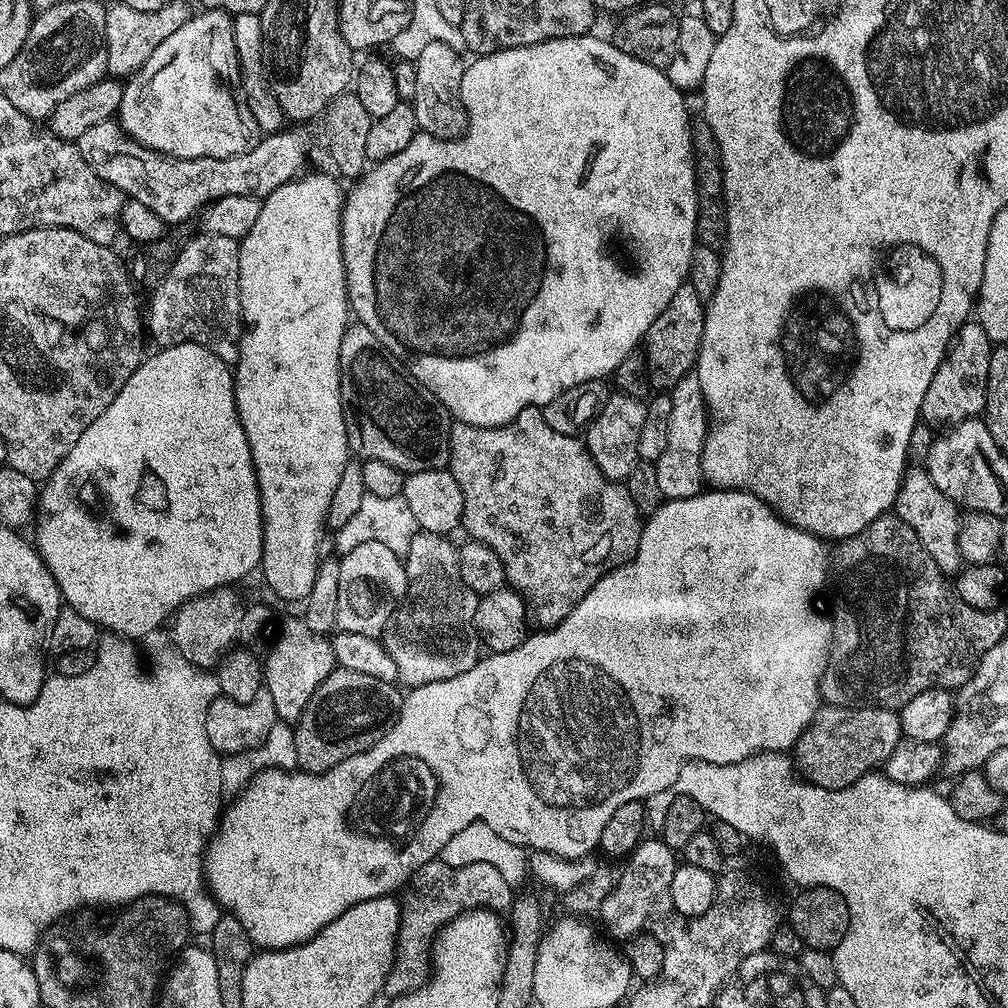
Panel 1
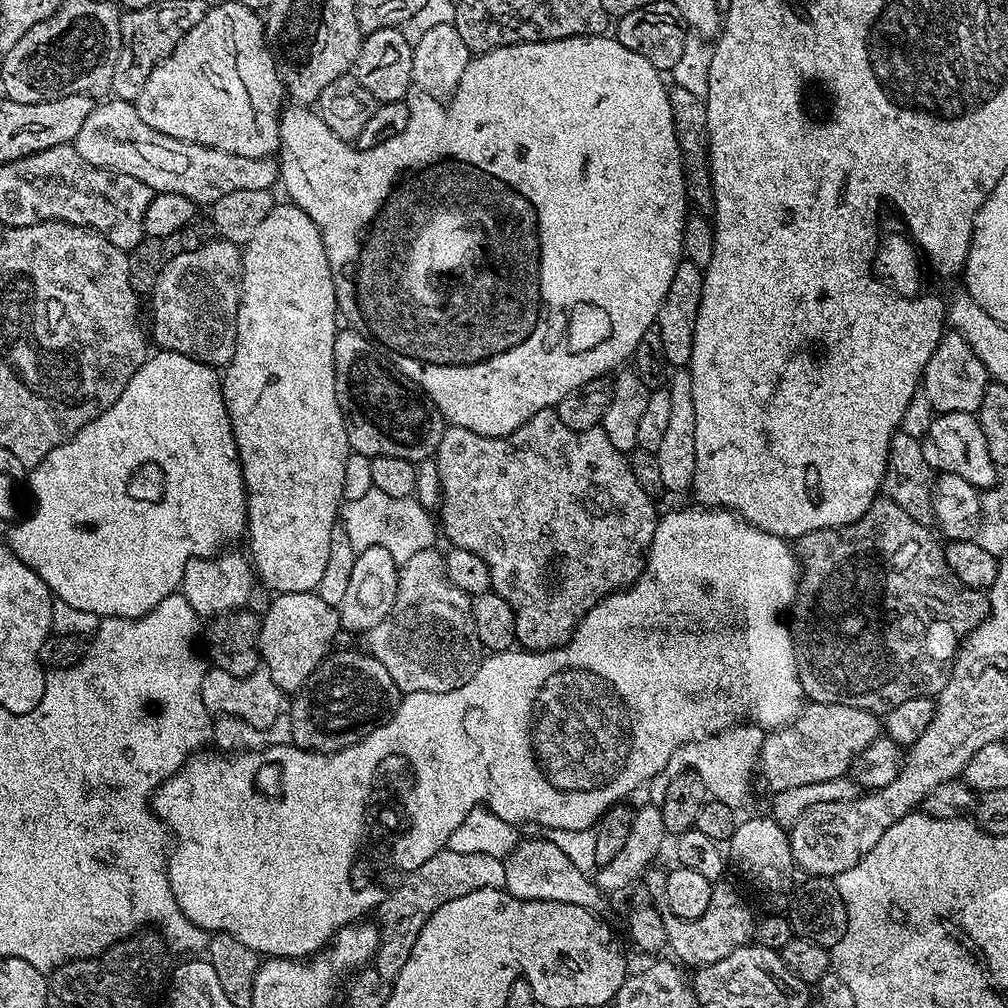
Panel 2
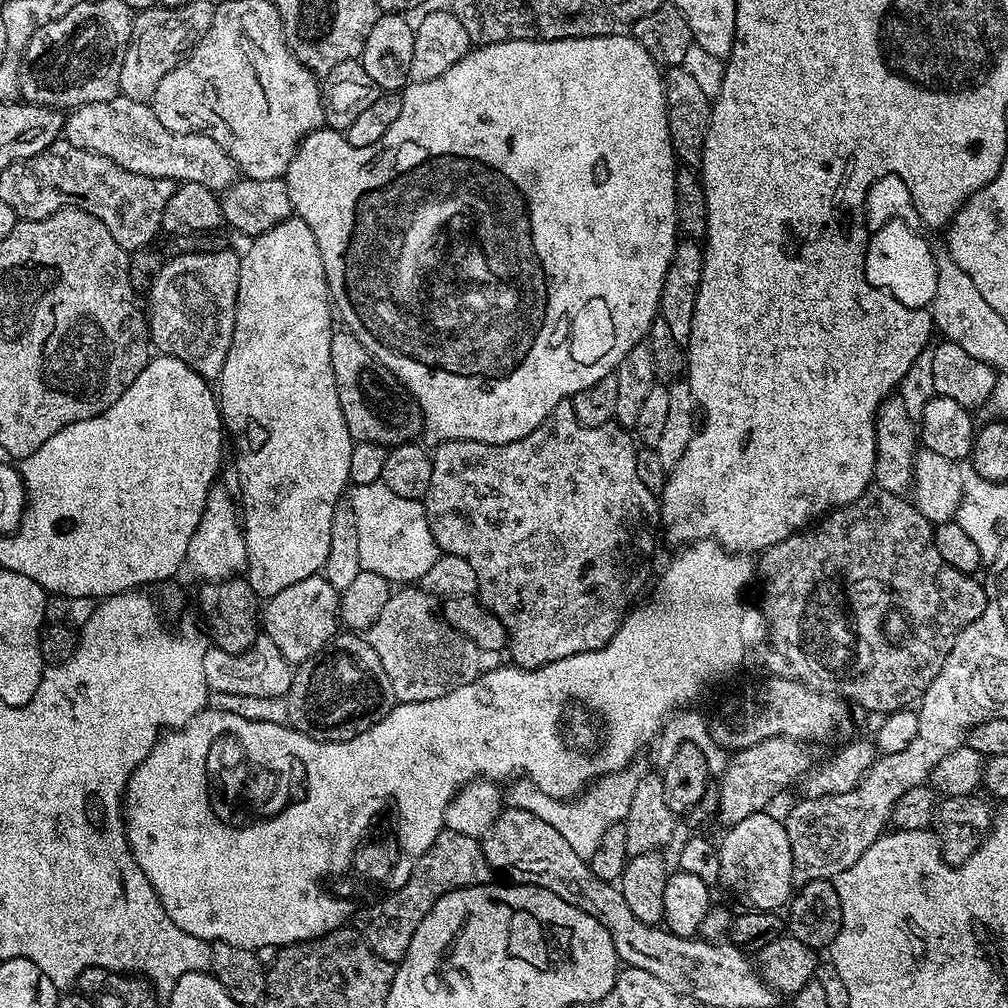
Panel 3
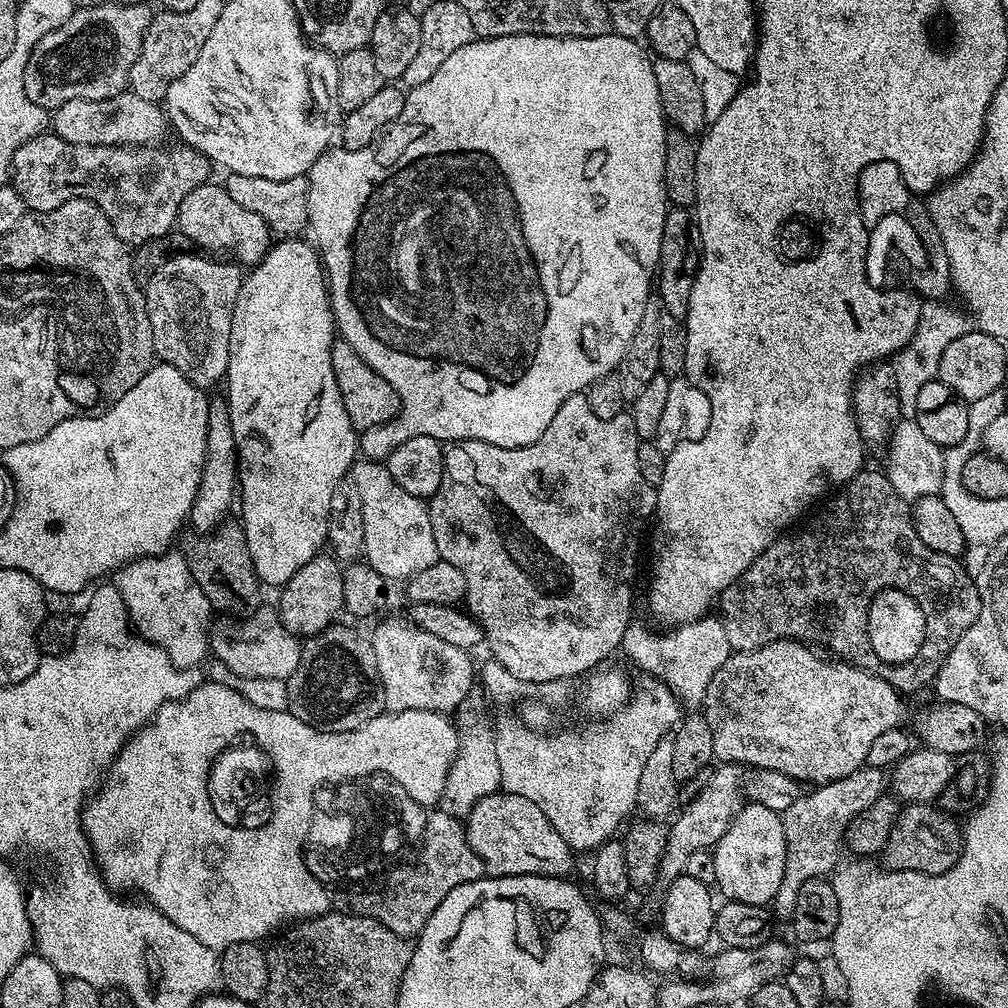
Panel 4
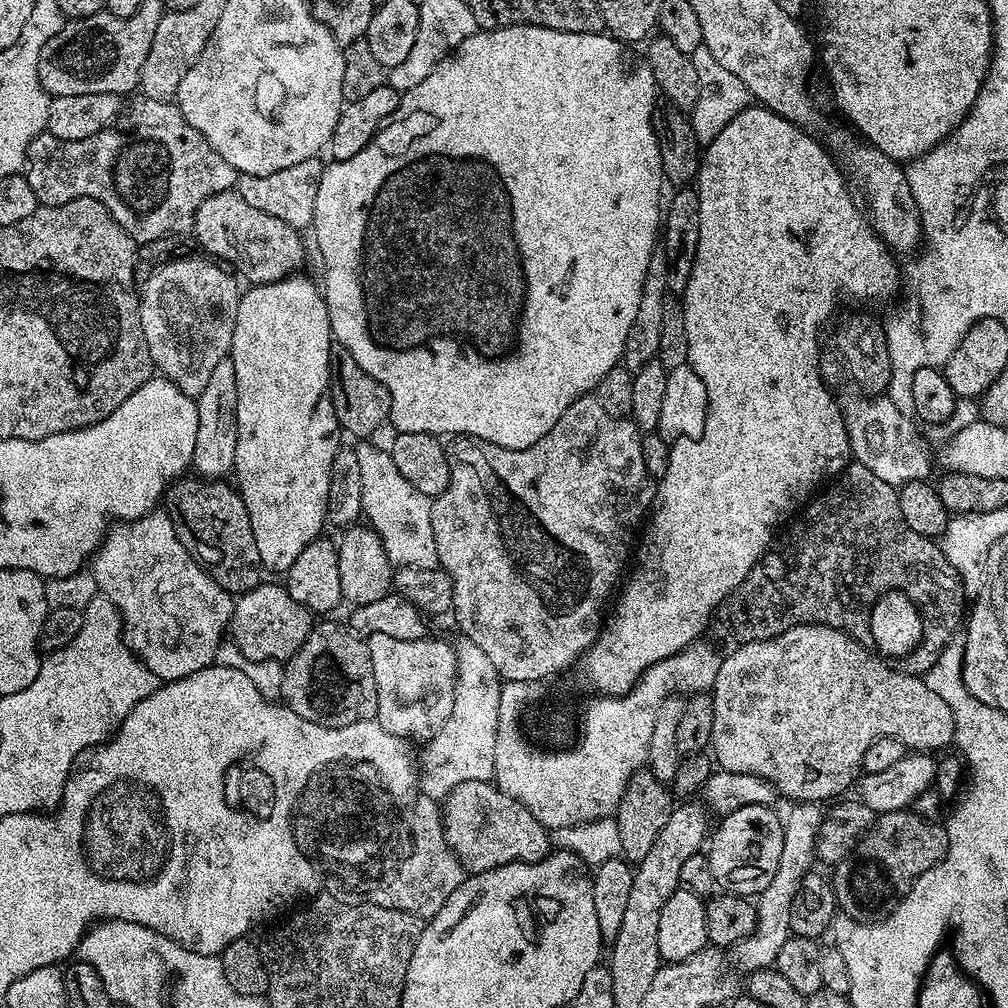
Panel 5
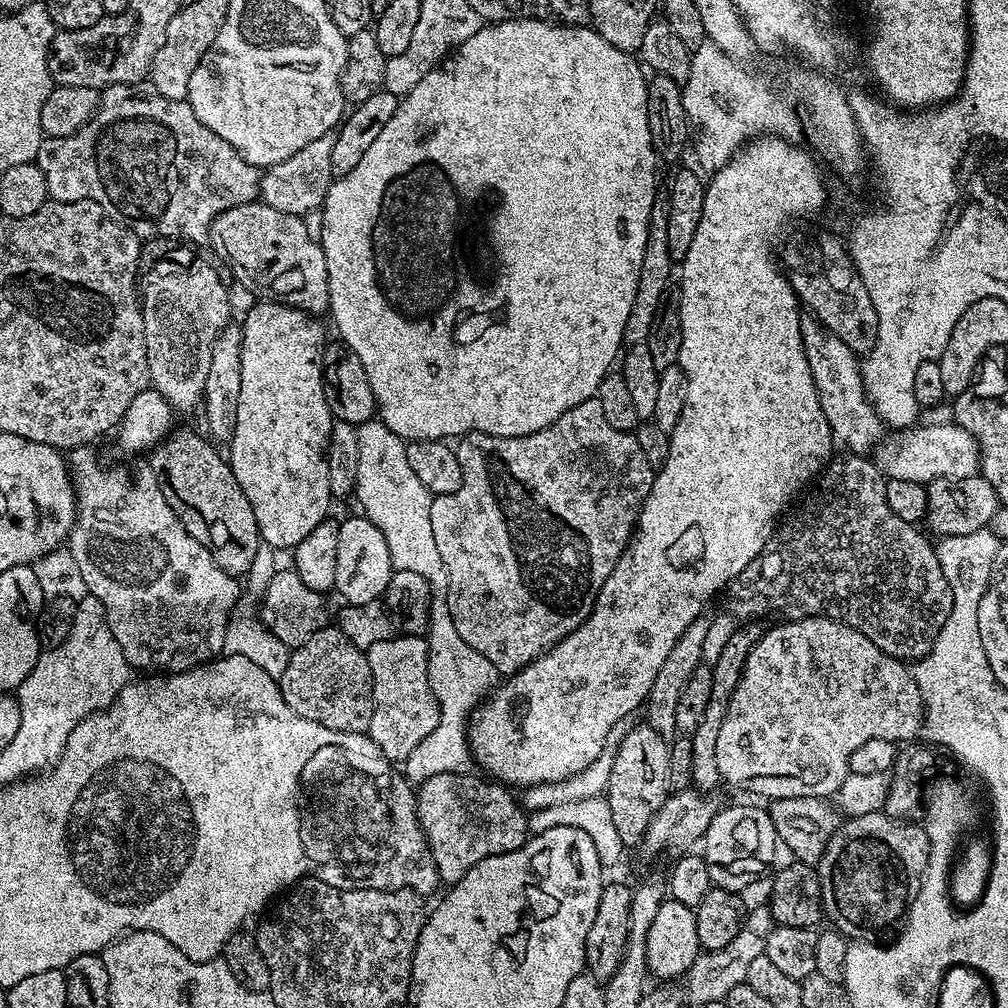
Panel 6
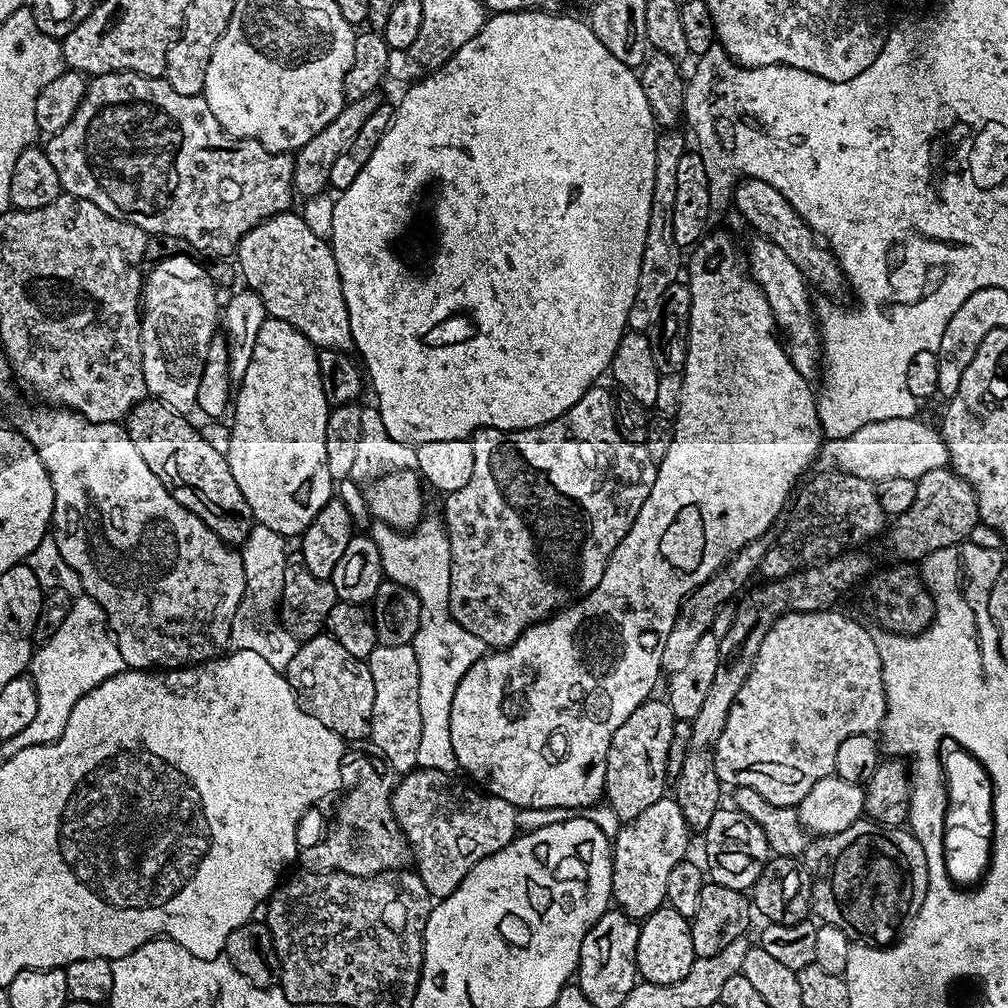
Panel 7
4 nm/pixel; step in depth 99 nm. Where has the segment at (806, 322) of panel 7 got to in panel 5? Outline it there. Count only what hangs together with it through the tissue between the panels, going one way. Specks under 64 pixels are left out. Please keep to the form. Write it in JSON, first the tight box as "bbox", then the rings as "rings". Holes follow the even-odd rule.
{"bbox":[842,395,932,486],"rings":[[[855,395],[842,404],[851,459],[866,466],[866,470],[882,478],[882,482],[893,486],[928,480],[932,472],[932,452],[923,434],[916,429],[917,421],[911,416],[904,416],[887,395]]]}

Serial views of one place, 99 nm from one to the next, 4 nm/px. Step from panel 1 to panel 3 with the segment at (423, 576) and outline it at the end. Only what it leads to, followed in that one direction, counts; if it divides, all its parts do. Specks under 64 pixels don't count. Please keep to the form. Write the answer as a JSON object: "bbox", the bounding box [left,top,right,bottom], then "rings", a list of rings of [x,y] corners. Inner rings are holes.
{"bbox":[366,586,482,704],"rings":[[[404,586],[393,591],[382,614],[378,614],[378,622],[366,629],[366,639],[378,654],[382,670],[386,670],[386,678],[390,678],[390,686],[401,704],[430,702],[430,698],[442,698],[442,694],[450,694],[450,690],[458,690],[458,686],[477,683],[482,675],[480,648],[474,646],[474,642],[470,642],[466,634],[454,630],[444,621],[438,611],[437,597],[419,586]]]}

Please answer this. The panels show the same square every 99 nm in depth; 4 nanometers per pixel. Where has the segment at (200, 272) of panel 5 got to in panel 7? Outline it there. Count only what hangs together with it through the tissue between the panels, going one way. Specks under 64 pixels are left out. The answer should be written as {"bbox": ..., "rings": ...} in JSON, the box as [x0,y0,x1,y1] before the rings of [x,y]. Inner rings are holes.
{"bbox":[140,255,222,414],"rings":[[[191,255],[175,256],[174,258],[166,258],[151,265],[152,273],[147,273],[146,279],[142,284],[142,315],[140,318],[140,341],[142,342],[142,374],[146,378],[146,386],[148,387],[148,396],[153,400],[161,400],[170,410],[181,414],[192,414],[197,411],[198,402],[198,384],[202,381],[202,372],[205,360],[207,358],[208,345],[214,339],[218,332],[218,321],[222,316],[222,300],[216,297],[216,288],[212,285],[212,280],[208,277],[208,272],[199,264],[199,259],[193,258]]]}

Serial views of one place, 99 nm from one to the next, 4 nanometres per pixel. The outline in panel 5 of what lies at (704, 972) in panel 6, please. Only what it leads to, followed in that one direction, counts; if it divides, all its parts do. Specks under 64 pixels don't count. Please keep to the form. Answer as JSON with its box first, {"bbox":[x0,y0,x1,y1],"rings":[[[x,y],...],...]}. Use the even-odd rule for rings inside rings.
{"bbox":[731,802,822,973],"rings":[[[800,802],[788,812],[788,820],[783,821],[782,858],[778,858],[778,870],[766,890],[762,890],[754,900],[756,906],[756,925],[746,938],[732,945],[731,959],[736,959],[735,967],[741,973],[756,972],[760,968],[771,968],[778,958],[778,950],[788,941],[792,931],[792,904],[796,901],[796,892],[805,874],[813,867],[816,860],[816,835],[820,829],[822,808],[816,802]]]}

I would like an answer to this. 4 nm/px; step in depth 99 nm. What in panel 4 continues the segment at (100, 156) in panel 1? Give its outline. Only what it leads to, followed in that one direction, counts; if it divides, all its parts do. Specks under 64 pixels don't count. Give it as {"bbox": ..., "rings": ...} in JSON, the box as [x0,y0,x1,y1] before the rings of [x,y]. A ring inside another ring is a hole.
{"bbox":[50,90,170,148],"rings":[[[125,90],[114,98],[74,98],[74,102],[62,102],[62,106],[51,113],[50,128],[55,135],[75,144],[143,148],[159,145],[163,141],[160,139],[163,138],[164,131],[167,133],[170,125],[160,104],[151,104],[138,98],[138,94],[131,90]]]}

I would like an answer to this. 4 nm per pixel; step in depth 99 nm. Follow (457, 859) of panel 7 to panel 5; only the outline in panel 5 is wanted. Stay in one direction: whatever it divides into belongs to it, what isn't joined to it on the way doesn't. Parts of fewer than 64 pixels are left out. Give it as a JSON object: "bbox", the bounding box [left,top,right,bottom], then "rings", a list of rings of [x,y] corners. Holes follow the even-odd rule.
{"bbox":[442,782,550,873],"rings":[[[462,782],[442,801],[444,837],[469,873],[485,872],[514,862],[533,864],[550,852],[550,832],[510,794],[502,794],[495,783]]]}

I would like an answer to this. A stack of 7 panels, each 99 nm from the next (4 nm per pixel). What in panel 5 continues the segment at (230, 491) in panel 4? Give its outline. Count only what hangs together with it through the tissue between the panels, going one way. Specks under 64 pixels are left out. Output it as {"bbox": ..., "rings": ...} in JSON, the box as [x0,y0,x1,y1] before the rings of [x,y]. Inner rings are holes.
{"bbox":[191,358,238,482],"rings":[[[225,358],[214,366],[210,379],[202,389],[202,394],[195,397],[198,406],[198,438],[194,441],[194,454],[191,467],[196,468],[195,475],[208,482],[220,482],[224,476],[236,467],[234,454],[238,446],[238,378],[234,374],[231,359]]]}

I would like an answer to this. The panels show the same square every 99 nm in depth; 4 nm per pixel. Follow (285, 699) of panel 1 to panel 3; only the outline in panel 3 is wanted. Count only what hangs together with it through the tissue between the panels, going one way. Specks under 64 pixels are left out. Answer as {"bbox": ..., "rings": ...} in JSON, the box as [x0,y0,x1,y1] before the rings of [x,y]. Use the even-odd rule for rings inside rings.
{"bbox":[262,574,340,666],"rings":[[[322,574],[302,578],[286,590],[273,592],[262,608],[262,632],[282,650],[282,656],[293,666],[306,662],[328,645],[337,635],[340,624],[340,592]]]}

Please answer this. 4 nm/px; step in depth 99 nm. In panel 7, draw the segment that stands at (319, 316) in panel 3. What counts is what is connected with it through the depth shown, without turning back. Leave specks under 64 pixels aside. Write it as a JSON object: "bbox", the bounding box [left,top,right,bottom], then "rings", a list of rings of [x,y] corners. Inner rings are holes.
{"bbox":[226,318,334,538],"rings":[[[271,318],[265,320],[262,330],[258,330],[258,342],[254,342],[254,354],[250,358],[250,366],[246,366],[246,374],[239,380],[234,392],[234,407],[230,412],[230,417],[232,416],[232,420],[230,419],[230,450],[226,455],[230,474],[234,474],[234,482],[238,482],[238,490],[242,490],[242,498],[246,498],[246,502],[250,506],[253,521],[262,526],[270,526],[270,530],[278,530],[278,534],[282,534],[285,538],[299,537],[308,529],[310,522],[314,522],[318,510],[322,510],[322,506],[326,506],[326,502],[333,499],[334,481],[330,469],[326,466],[326,418],[329,411],[330,405],[322,390],[322,378],[318,374],[316,345],[305,338],[301,332],[294,330],[294,326],[290,326],[290,322]]]}

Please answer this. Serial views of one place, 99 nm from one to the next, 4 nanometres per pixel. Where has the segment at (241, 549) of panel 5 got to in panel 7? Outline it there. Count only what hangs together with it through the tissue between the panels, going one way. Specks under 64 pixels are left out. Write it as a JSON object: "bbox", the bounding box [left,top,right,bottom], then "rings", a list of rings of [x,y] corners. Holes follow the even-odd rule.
{"bbox":[126,398,254,545],"rings":[[[146,398],[141,404],[136,404],[129,410],[126,427],[130,434],[130,442],[134,442],[146,466],[150,466],[154,474],[158,474],[162,486],[166,486],[168,493],[182,506],[186,506],[190,514],[202,518],[202,522],[210,526],[210,530],[214,530],[214,534],[218,534],[218,538],[222,538],[225,544],[243,545],[254,523],[250,506],[246,498],[242,498],[242,490],[238,490],[238,482],[234,482],[234,474],[230,474],[227,455],[214,450],[214,446],[206,442],[203,431],[199,427],[195,428],[188,420],[191,419],[187,415],[170,410],[161,400]]]}

